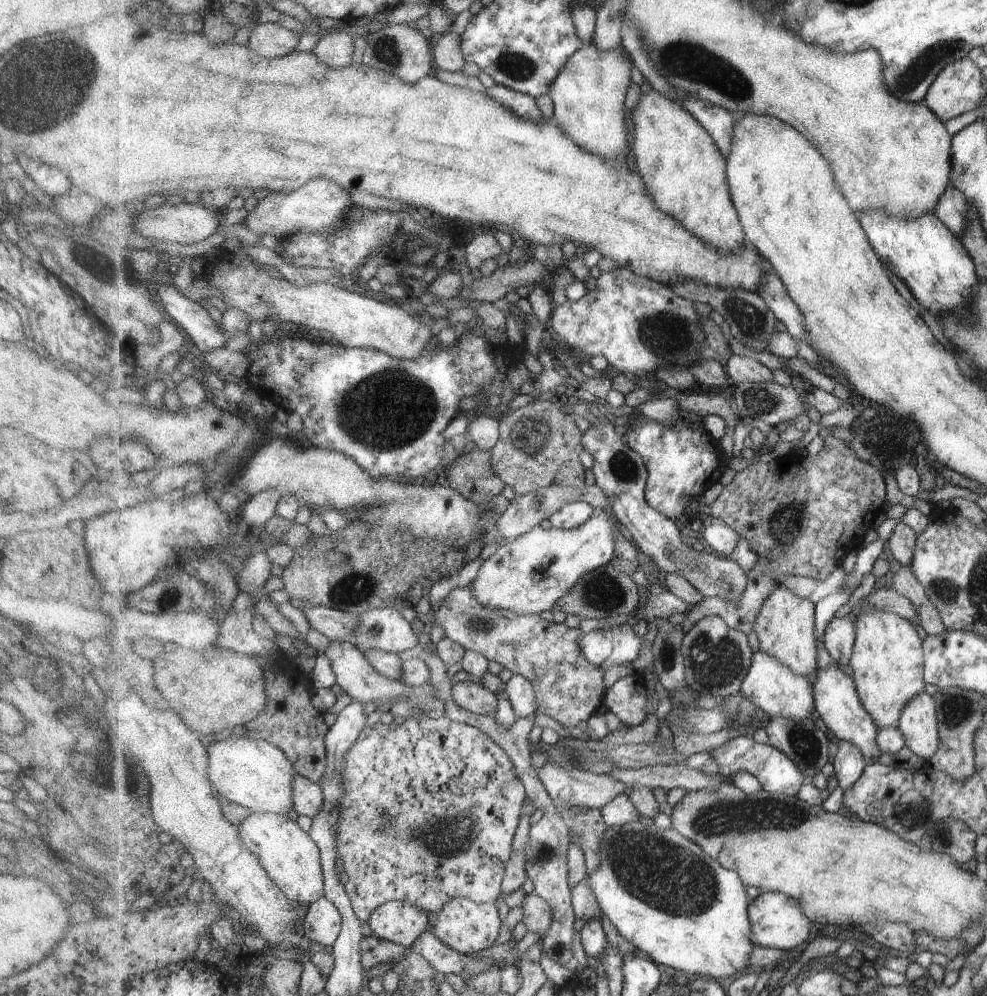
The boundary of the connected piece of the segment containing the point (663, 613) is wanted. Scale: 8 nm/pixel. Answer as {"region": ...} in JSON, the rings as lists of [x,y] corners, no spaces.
{"region":[[[665,591],[660,595],[650,595],[649,598],[644,598],[637,613],[642,615],[642,619],[648,623],[668,616],[673,618],[675,614],[681,614],[683,618],[693,607],[694,604],[683,602],[671,591]]]}

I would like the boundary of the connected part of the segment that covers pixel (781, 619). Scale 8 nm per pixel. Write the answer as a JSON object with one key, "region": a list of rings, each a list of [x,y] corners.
{"region":[[[782,584],[767,598],[755,623],[755,632],[760,643],[759,650],[775,656],[783,664],[787,664],[795,674],[805,678],[809,678],[811,672],[817,668],[818,636],[815,629],[816,604],[793,594]]]}

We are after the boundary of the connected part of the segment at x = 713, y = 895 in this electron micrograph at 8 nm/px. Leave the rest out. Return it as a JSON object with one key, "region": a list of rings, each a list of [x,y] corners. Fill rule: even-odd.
{"region":[[[641,817],[639,822],[608,828],[606,832],[599,852],[601,864],[589,872],[588,883],[602,912],[627,941],[651,956],[660,967],[669,966],[715,980],[735,979],[742,975],[743,969],[752,967],[751,952],[755,944],[751,940],[751,898],[735,870],[711,858],[673,827],[670,830],[659,828],[651,818]]]}

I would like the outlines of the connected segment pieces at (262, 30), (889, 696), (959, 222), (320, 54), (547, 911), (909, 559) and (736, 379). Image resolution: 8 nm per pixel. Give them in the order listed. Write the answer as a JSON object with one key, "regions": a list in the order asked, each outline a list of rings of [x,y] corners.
{"regions":[[[[263,22],[251,31],[248,42],[255,52],[275,58],[275,56],[285,56],[289,52],[295,52],[299,44],[299,36],[300,34],[291,32],[279,24]]],[[[871,607],[865,609],[863,614],[854,616],[856,628],[856,641],[853,655],[850,660],[848,670],[850,671],[855,684],[859,698],[867,712],[873,716],[873,720],[879,724],[879,728],[898,728],[903,708],[907,702],[915,696],[925,692],[924,670],[926,665],[926,651],[924,650],[923,640],[919,636],[919,630],[908,618],[894,612],[883,612]]],[[[950,184],[947,192],[939,200],[939,206],[934,213],[942,219],[943,224],[948,226],[949,230],[953,231],[955,236],[960,237],[967,228],[967,212],[971,207],[969,198]]],[[[346,29],[322,33],[311,54],[315,54],[323,62],[331,62],[331,66],[351,66],[353,64],[353,36]]],[[[532,892],[525,895],[520,907],[522,912],[521,922],[525,924],[526,928],[530,932],[539,932],[539,934],[545,935],[553,924],[551,904]]],[[[897,520],[895,528],[888,539],[889,557],[897,565],[911,567],[917,548],[917,533],[903,520]]],[[[732,356],[724,362],[728,370],[729,383],[731,387],[741,382],[773,382],[773,374],[765,364],[745,358],[745,356]]]]}

